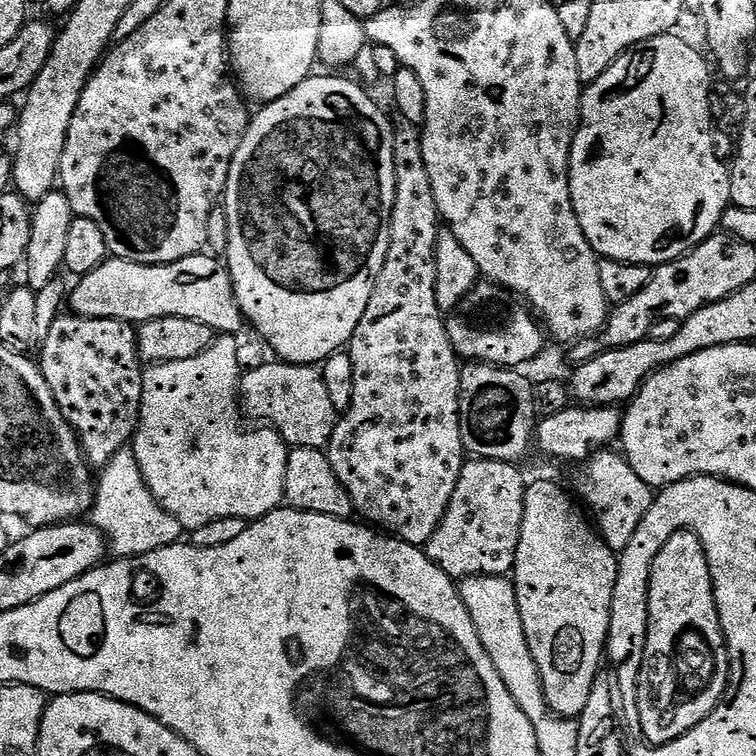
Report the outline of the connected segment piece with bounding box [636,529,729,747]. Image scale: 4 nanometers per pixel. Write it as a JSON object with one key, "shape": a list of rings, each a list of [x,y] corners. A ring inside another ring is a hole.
{"shape":[[[692,529],[672,534],[651,564],[647,590],[646,646],[638,666],[641,668],[636,682],[636,712],[640,730],[649,747],[660,747],[676,741],[704,721],[717,708],[718,702],[724,699],[729,676],[728,648],[714,598],[709,560],[701,539]],[[701,624],[708,628],[710,642],[718,652],[720,668],[710,690],[698,700],[686,702],[680,696],[678,676],[673,668],[673,648],[686,626]]]}

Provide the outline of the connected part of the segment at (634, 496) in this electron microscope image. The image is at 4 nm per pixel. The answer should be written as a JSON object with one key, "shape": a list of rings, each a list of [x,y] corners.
{"shape":[[[597,450],[583,461],[581,468],[584,469],[576,476],[575,495],[594,521],[594,527],[606,546],[619,554],[626,550],[626,546],[630,546],[642,518],[646,518],[646,510],[650,510],[654,499],[654,490],[649,484],[642,482],[638,474],[634,474],[619,451],[608,451],[612,450]]]}

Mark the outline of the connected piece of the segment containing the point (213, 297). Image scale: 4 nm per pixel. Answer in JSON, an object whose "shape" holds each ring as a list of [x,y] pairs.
{"shape":[[[197,254],[187,256],[178,262],[169,264],[139,264],[138,261],[128,261],[109,258],[102,262],[90,274],[79,277],[70,288],[70,308],[77,316],[86,318],[110,318],[124,320],[127,324],[139,326],[154,318],[194,318],[194,322],[206,322],[216,334],[236,334],[240,327],[245,327],[246,321],[242,310],[236,301],[232,289],[232,279],[227,267],[220,264],[215,255]]]}

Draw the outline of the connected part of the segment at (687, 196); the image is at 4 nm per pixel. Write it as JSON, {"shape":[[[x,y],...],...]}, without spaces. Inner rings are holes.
{"shape":[[[676,35],[655,36],[646,42],[635,44],[634,47],[622,53],[593,84],[587,85],[580,97],[580,127],[576,129],[576,137],[572,143],[572,157],[568,163],[568,189],[572,199],[572,209],[582,226],[582,234],[586,234],[597,257],[605,260],[649,266],[669,264],[672,260],[685,256],[687,252],[697,248],[705,238],[713,235],[720,228],[722,214],[732,204],[730,168],[727,163],[723,164],[716,157],[716,144],[712,141],[712,120],[714,124],[714,112],[712,116],[713,69],[703,51],[700,53],[694,45],[687,44],[682,37]]]}

